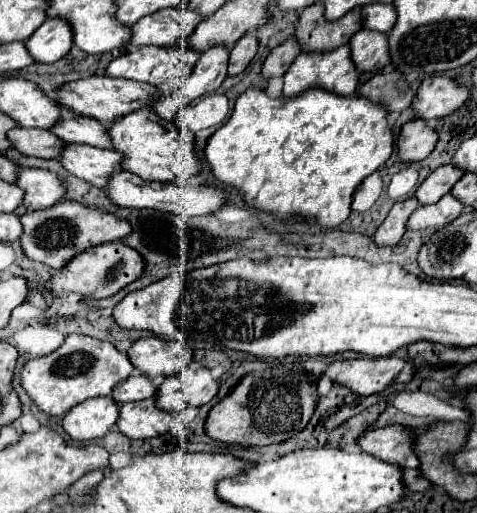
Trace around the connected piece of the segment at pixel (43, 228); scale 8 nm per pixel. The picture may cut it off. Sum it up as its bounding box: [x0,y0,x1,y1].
[20,202,130,270]

